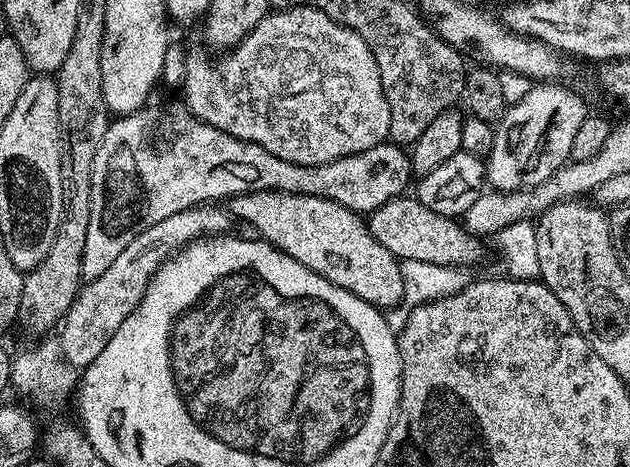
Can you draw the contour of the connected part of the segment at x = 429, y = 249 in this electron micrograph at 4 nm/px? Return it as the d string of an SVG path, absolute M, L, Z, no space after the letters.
M410 194L384 202L384 206L369 213L368 223L372 238L376 238L376 242L380 242L380 246L384 246L384 250L388 250L400 262L436 262L438 266L461 268L470 266L482 252L483 241L463 228L457 219L428 210L428 206Z

